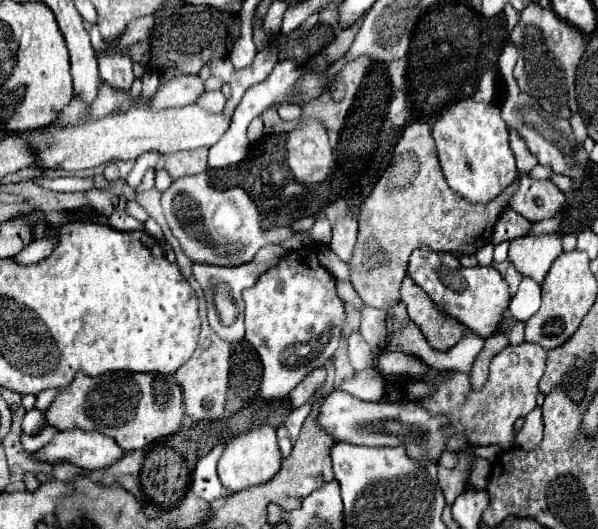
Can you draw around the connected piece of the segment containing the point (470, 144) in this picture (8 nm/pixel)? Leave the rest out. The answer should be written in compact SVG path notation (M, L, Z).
M473 97L461 99L444 112L438 112L430 124L444 176L450 188L462 198L486 204L518 174L514 154L508 144L508 126L494 104L476 102Z

